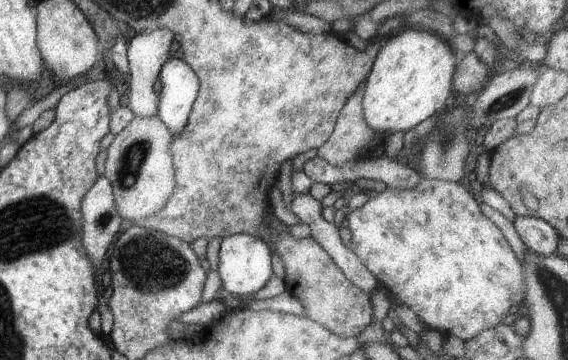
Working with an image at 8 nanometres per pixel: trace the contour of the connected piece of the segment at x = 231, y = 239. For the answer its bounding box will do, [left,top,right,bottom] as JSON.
[218,233,274,296]

